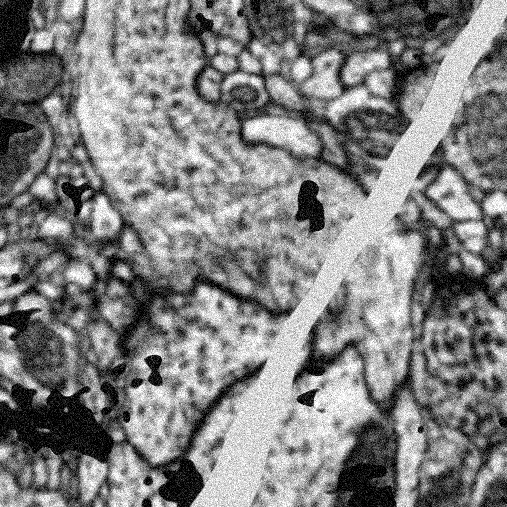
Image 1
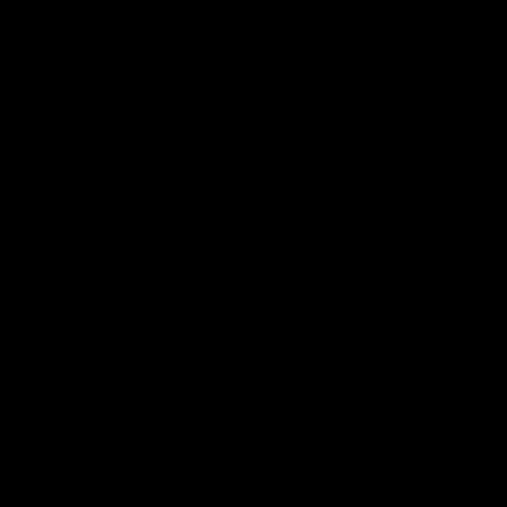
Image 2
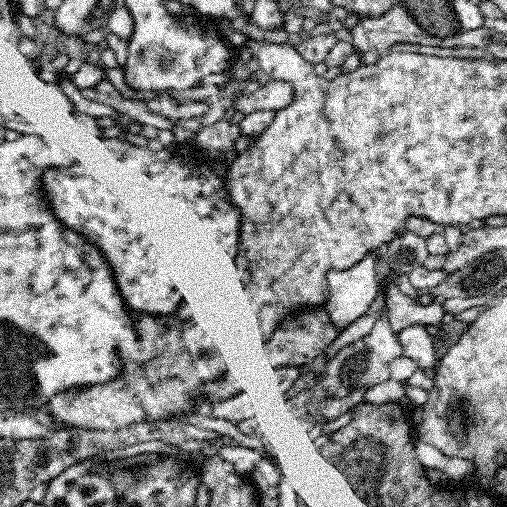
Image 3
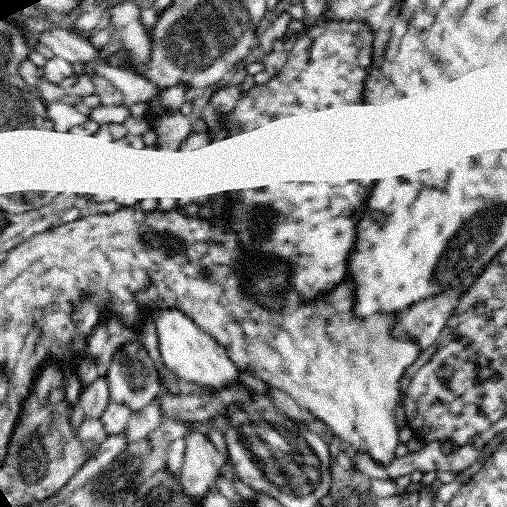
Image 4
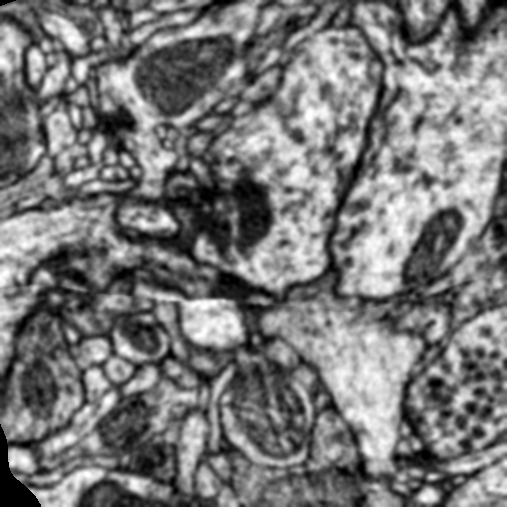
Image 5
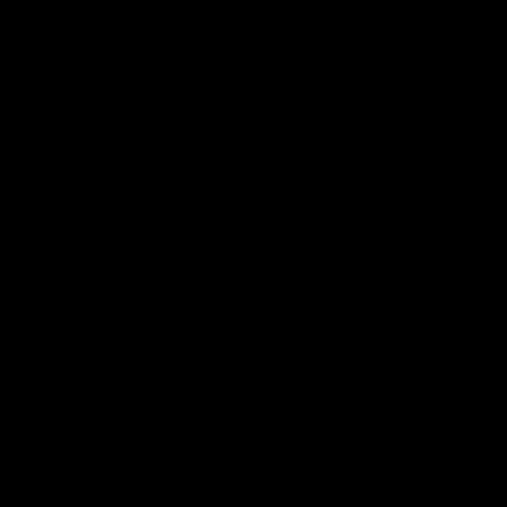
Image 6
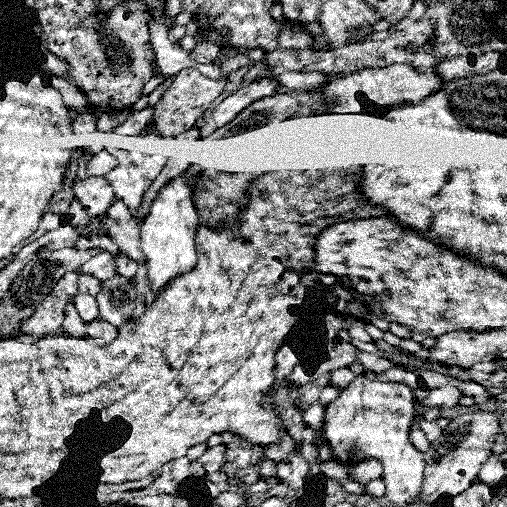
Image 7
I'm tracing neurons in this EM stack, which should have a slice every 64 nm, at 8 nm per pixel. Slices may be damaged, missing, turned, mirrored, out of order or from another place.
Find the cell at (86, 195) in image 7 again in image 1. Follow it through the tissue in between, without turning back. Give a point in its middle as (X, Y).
(367, 62)

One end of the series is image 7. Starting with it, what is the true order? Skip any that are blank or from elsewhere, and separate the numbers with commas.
7, 3, 1, 4, 5

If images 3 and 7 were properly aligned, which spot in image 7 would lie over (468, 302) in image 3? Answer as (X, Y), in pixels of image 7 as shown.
(46, 244)

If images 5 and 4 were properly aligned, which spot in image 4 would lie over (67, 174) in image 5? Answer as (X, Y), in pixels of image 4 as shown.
(86, 197)

